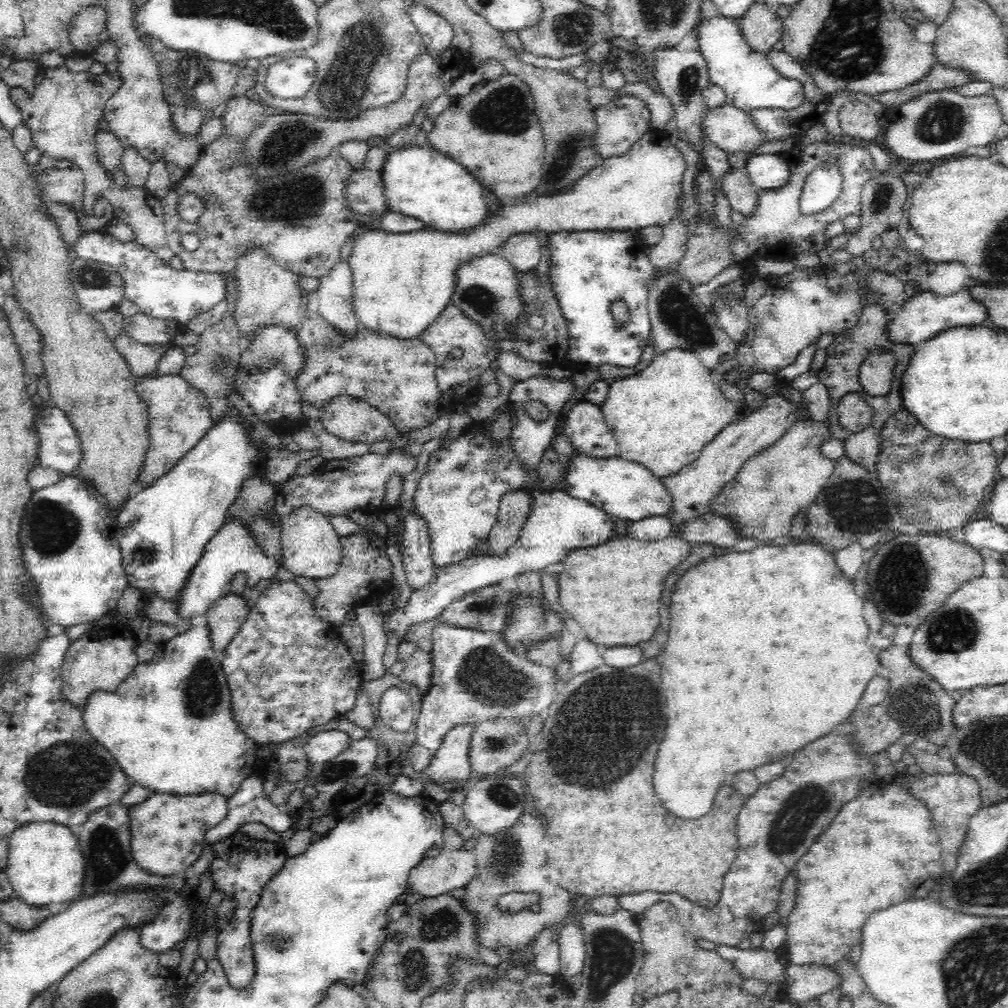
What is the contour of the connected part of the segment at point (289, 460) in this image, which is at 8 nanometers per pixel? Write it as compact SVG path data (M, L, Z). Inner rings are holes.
M284 447L279 449L268 449L266 468L263 471L264 479L267 480L275 489L286 484L294 477L296 466L302 460L310 460L320 454L320 447L316 450L299 450L293 452Z

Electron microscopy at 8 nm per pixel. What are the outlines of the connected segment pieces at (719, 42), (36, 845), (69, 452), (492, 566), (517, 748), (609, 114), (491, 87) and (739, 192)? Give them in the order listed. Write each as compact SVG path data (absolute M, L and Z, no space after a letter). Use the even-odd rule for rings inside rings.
M718 15L702 20L696 29L700 51L708 61L710 82L725 92L725 104L749 113L759 108L795 109L803 103L803 84L798 79L780 76L765 54L753 51L744 40L736 20Z
M52 820L30 822L12 833L4 872L16 898L33 907L46 907L68 904L80 896L86 878L86 861L75 831Z
M38 406L35 416L38 429L38 464L70 475L80 460L80 441L67 415L59 408Z
M532 491L532 497L534 506L518 542L500 556L472 555L448 566L434 566L430 580L412 592L408 606L394 608L389 615L383 616L387 636L390 635L388 633L394 633L396 637L404 639L410 624L437 621L446 606L461 600L461 597L470 592L500 580L516 579L524 572L537 572L548 564L563 562L571 550L600 546L612 538L616 526L613 516L587 500L578 499L566 491Z
M496 719L488 722L480 722L474 727L472 738L470 738L468 758L470 768L480 776L490 773L498 773L516 761L520 760L524 752L530 753L529 737L525 732L526 726L520 723L509 722L508 720Z
M621 94L618 98L593 108L593 114L597 125L593 148L594 153L602 160L623 156L629 152L636 140L640 140L642 135L652 129L648 109L639 98L632 95Z
M515 74L478 83L470 94L454 100L434 118L434 128L427 135L434 150L462 164L482 186L486 182L498 199L527 197L540 184L546 155L542 122L535 114L532 88Z
M736 167L728 169L722 178L723 194L729 200L731 210L736 210L746 218L758 212L758 191L750 181L746 170Z

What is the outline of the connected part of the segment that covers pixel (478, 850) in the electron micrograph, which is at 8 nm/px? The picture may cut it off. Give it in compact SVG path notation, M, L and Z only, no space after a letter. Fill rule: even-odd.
M524 812L515 820L515 823L500 829L495 833L480 833L473 831L468 839L464 841L464 848L468 849L475 858L477 866L476 877L465 886L465 896L461 899L461 905L475 918L476 936L482 946L497 950L497 948L505 949L506 952L514 952L524 945L532 942L534 936L543 930L552 928L557 923L568 916L570 892L552 884L552 880L548 880L548 876L544 874L548 868L548 856L544 848L542 840L545 838L544 828L540 819L536 816L524 814ZM509 892L534 892L540 896L538 906L540 910L533 912L530 909L524 908L519 913L511 913L509 911L500 911L497 906L498 898L502 894Z

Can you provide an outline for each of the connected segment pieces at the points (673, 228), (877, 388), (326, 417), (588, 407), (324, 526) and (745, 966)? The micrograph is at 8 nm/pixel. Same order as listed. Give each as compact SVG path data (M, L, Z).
M680 215L676 216L676 219L663 227L662 240L656 246L646 250L648 259L654 268L671 270L671 266L684 256L685 226Z
M870 349L858 367L858 380L870 397L886 396L896 375L896 353L893 349Z
M334 396L332 400L324 403L319 408L318 420L324 428L324 432L338 436L340 440L348 442L366 442L372 444L379 440L392 440L400 435L392 419L380 412L380 409L374 408L364 400L358 400L352 396Z
M578 401L565 422L565 435L577 454L596 458L616 457L617 444L601 411L601 405Z
M300 505L280 523L283 564L296 576L312 579L325 579L336 574L342 558L341 536L339 536L330 518L312 505Z
M719 944L716 951L722 958L732 960L744 979L764 979L769 983L787 980L787 966L780 961L778 951L769 951L762 947L741 950L736 946L723 944Z

